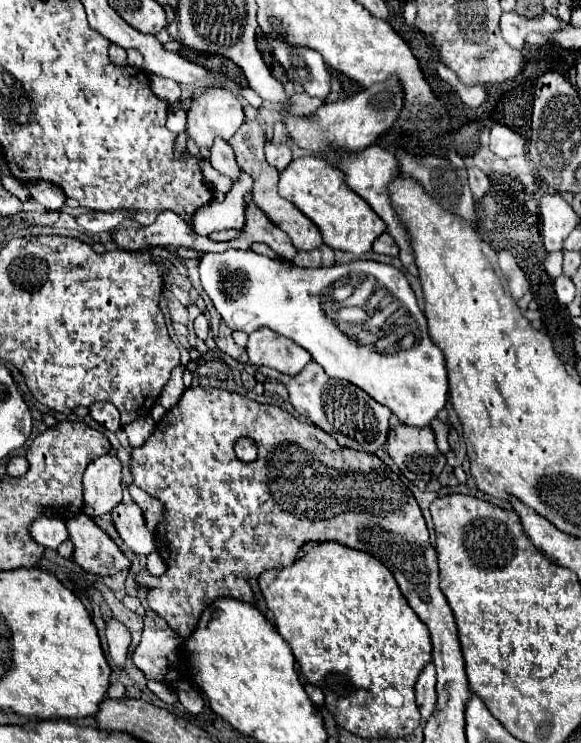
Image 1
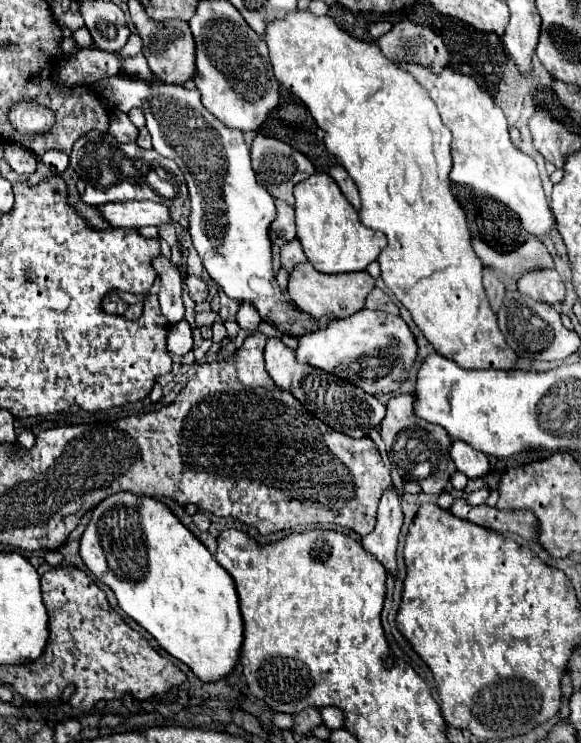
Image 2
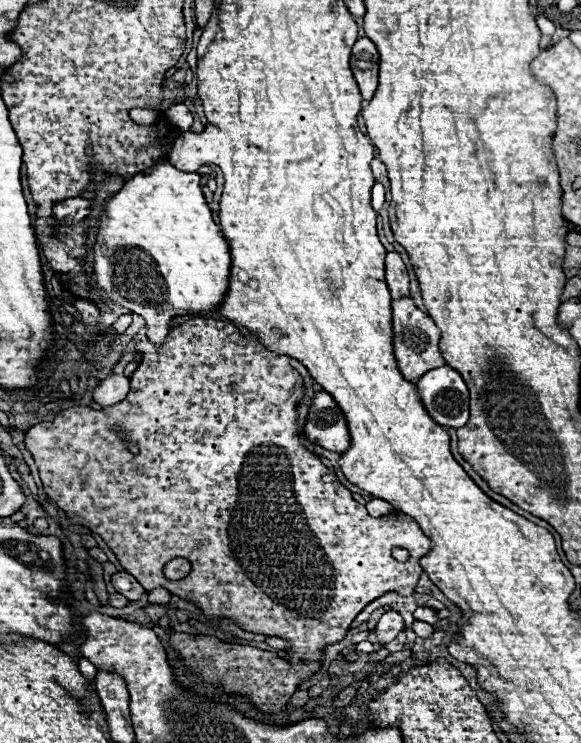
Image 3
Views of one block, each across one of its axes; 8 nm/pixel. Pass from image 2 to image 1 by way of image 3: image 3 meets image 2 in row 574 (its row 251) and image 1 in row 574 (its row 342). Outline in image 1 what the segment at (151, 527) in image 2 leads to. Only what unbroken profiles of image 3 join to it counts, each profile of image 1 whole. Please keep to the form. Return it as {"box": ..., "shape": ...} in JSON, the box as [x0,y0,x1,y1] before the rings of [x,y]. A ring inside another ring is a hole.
{"box":[147,550,166,576],"shape":[[[154,550],[147,557],[147,570],[154,576],[162,576],[166,572],[166,565],[160,553]]]}

